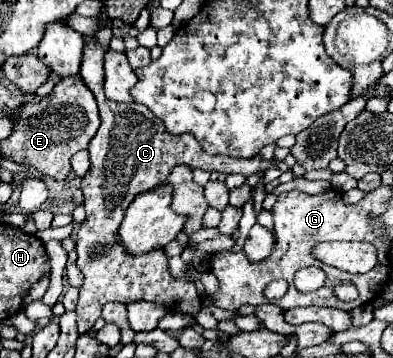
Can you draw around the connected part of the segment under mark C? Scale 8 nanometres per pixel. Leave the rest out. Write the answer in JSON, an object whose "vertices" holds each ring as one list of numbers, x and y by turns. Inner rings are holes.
{"vertices":[[106,25,98,33,94,33,94,37,98,39,96,45,88,45,90,37,86,37,84,57,80,67,84,83,96,95,102,119,102,125,88,147,92,167,82,179,86,219,76,235,76,251,78,251,76,265,84,273,84,285,80,289,80,299,76,307,80,335,94,327,94,323,100,319,104,303,108,301,118,301,128,305,132,301,144,299,164,305,168,311,178,311,192,317,198,315,202,299,196,293,194,283,174,279,170,275,164,251,156,249,156,253,148,253,146,259,130,259,128,253,124,253,124,249,120,249,120,243,116,241,116,229,120,227,124,209,134,201,134,197,138,193,150,191,152,187,160,185,164,177,168,177,174,165,190,165,204,171,228,173,228,157,204,153,192,133,172,135,166,131,164,123,150,113,148,107,140,103,118,103,104,95,102,55,110,43,112,31],[182,149,186,149,188,153,188,159,184,159,188,163,180,161]]}

